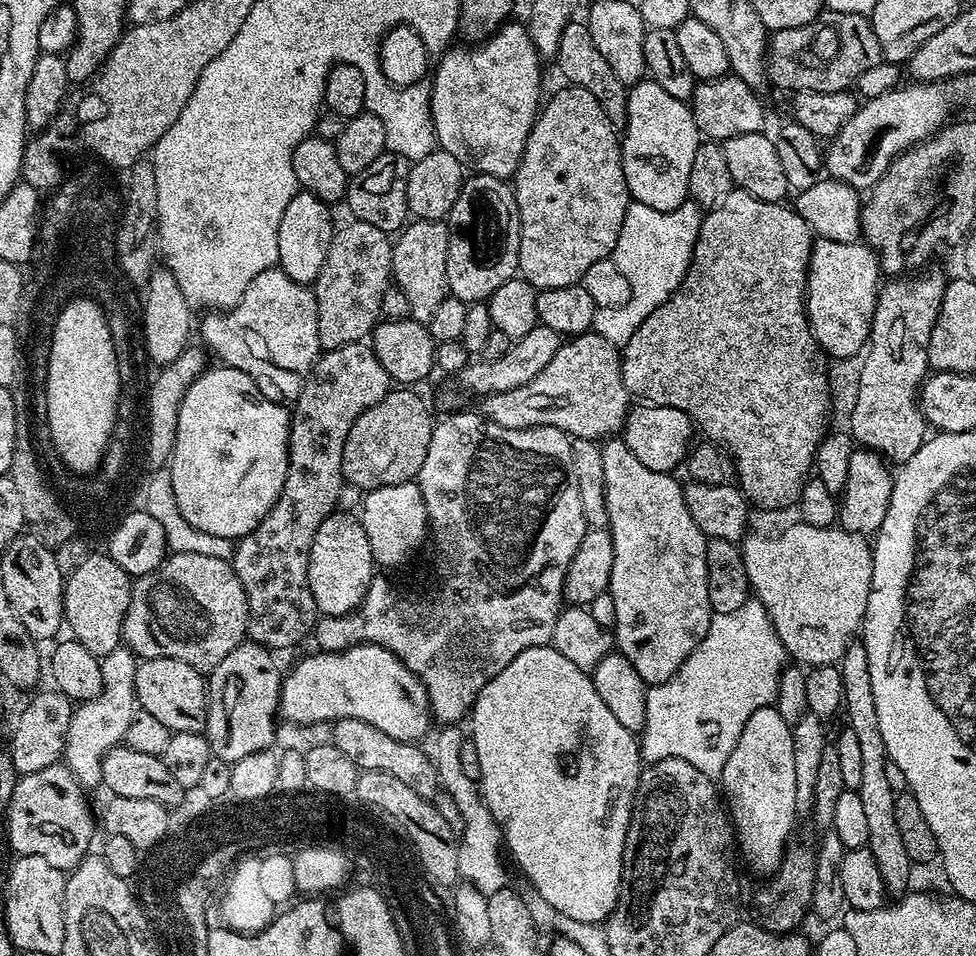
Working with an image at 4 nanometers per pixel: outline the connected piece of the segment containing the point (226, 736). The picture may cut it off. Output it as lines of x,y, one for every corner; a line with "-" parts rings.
245,642
230,650
210,673
204,732
212,754
227,764
246,758
246,754
258,754
258,750
273,747
280,711
282,671
272,656
275,655
262,645

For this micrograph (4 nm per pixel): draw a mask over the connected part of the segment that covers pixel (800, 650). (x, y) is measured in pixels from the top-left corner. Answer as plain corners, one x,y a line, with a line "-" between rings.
795,522
769,542
764,536
745,535
739,545
746,566
748,587
767,610
771,624
784,646
785,653
799,665
837,665
861,629
866,602
872,589
872,549
863,536
833,526
819,528

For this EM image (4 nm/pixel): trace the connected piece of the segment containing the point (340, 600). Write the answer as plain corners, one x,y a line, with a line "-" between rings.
343,510
331,512
314,534
314,546
308,563
308,585
314,594
320,616
347,616
356,611
364,600
374,575
374,561
366,530
359,515

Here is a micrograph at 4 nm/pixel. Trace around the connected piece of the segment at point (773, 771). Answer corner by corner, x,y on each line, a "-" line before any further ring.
775,706
759,708
750,714
718,780
743,863
745,860
756,872
775,872
789,847
788,835
798,823
794,798
792,725
782,718
782,714
778,714

